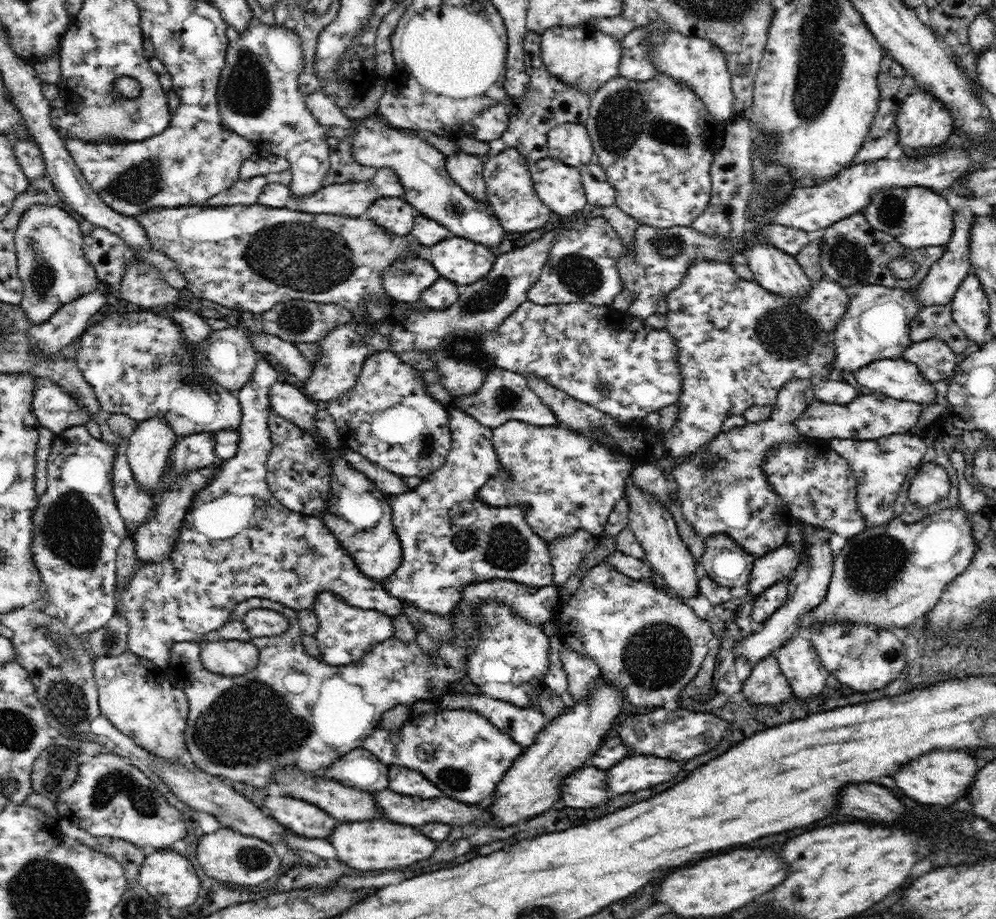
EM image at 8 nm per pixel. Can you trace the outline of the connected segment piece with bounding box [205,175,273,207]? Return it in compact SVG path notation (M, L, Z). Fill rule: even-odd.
M252 176L248 180L238 180L234 182L230 188L222 191L220 194L216 194L213 198L210 198L205 205L206 206L233 206L233 205L254 205L257 204L258 197L261 190L273 177L265 176Z

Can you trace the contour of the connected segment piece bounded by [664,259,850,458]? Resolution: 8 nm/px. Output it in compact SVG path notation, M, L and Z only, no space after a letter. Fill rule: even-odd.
M696 259L692 261L687 268L685 277L680 285L667 294L667 325L668 333L674 337L676 345L678 345L678 354L676 361L680 367L680 375L682 375L682 394L678 398L676 404L679 409L677 422L674 427L664 433L664 445L668 454L674 458L680 456L688 457L714 440L720 432L722 432L723 423L730 416L743 415L750 406L770 406L774 407L777 402L778 392L782 390L786 382L799 378L800 380L823 380L833 378L830 374L835 362L835 346L834 346L834 330L838 326L838 320L844 316L850 297L844 290L844 287L838 282L828 279L826 276L818 281L816 287L812 287L805 297L788 298L782 295L774 294L772 291L762 288L756 281L748 281L739 277L730 263L722 263L720 261L708 261L706 259Z

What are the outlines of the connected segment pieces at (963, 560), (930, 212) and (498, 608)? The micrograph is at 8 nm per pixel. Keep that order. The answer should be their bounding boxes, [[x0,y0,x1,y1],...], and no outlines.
[[809,505,979,630],[861,186,954,252],[466,600,550,708]]

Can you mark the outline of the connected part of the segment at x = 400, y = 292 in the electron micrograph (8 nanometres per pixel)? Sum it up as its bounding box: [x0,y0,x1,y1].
[382,257,439,303]

